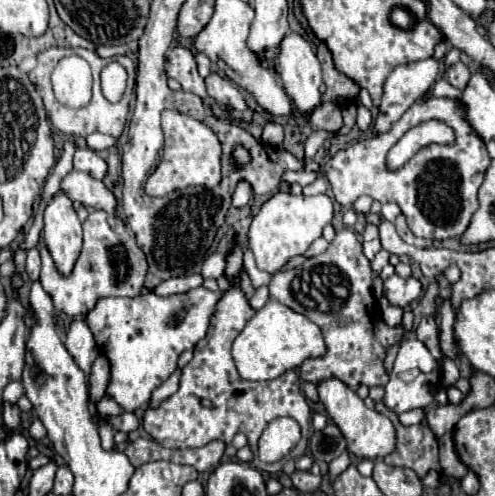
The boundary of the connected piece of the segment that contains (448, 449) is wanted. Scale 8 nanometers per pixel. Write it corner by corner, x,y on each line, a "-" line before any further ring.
447,432
439,438
439,462
443,468
445,476
455,476
455,478
463,478
467,474
467,466
459,460
455,446
453,446
453,434

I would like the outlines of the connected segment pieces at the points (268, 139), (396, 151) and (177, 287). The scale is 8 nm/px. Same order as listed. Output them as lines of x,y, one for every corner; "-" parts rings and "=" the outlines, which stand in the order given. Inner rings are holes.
271,120
263,128
263,142
271,144
271,146
279,146
283,142
283,132
285,132
285,128
281,124
=
427,120
411,128
387,154
387,170
399,170
411,156
429,144
455,144
455,132
441,120
=
189,274
189,276
179,276
179,278
171,278
165,280
163,284
159,284
157,288
153,288
153,292
157,296
171,296
171,294
183,294
189,292
191,288
197,288
203,284
203,276
201,274

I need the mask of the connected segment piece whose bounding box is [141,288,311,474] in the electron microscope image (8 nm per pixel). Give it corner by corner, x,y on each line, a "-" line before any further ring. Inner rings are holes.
231,288
223,294
223,298
217,304
215,316
211,318
209,332
193,350
193,360
181,370
181,382
179,390
163,400
157,408
147,408
141,424
145,432
155,438
159,444
167,448
199,448
213,440
223,440
225,444
231,444
233,436
237,432
243,432
249,440
249,448
253,450
253,466
261,472
277,474
283,470
287,460
295,460
305,454
307,440
309,440
309,422
311,422
311,410
301,394
301,382
295,370
287,370
275,380
267,382
251,382
243,380
235,368
233,356
231,356
231,340
239,334
239,328
247,324
251,318
251,312
255,312
245,294
239,288
-
201,400
209,400
213,406
205,408
201,406
-
279,416
289,416
299,422
303,438
299,444
291,450
289,456
285,456
279,462
265,464
257,458
257,440
263,434
265,426

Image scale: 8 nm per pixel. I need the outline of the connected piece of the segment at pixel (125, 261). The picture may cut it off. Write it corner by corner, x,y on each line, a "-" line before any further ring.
93,210
89,212
87,220
83,222
83,232
85,232
85,242
81,256
71,272
71,276
61,276
49,252
39,252
41,254
41,276
39,282
43,290
51,296
55,310
65,312
67,316
85,316
89,310
95,308
95,304
101,298
107,296
139,296
143,292
143,280
147,274
147,260
137,246
135,238
131,232
121,234
119,224
123,224
119,218
113,218
111,226
111,216
103,210

